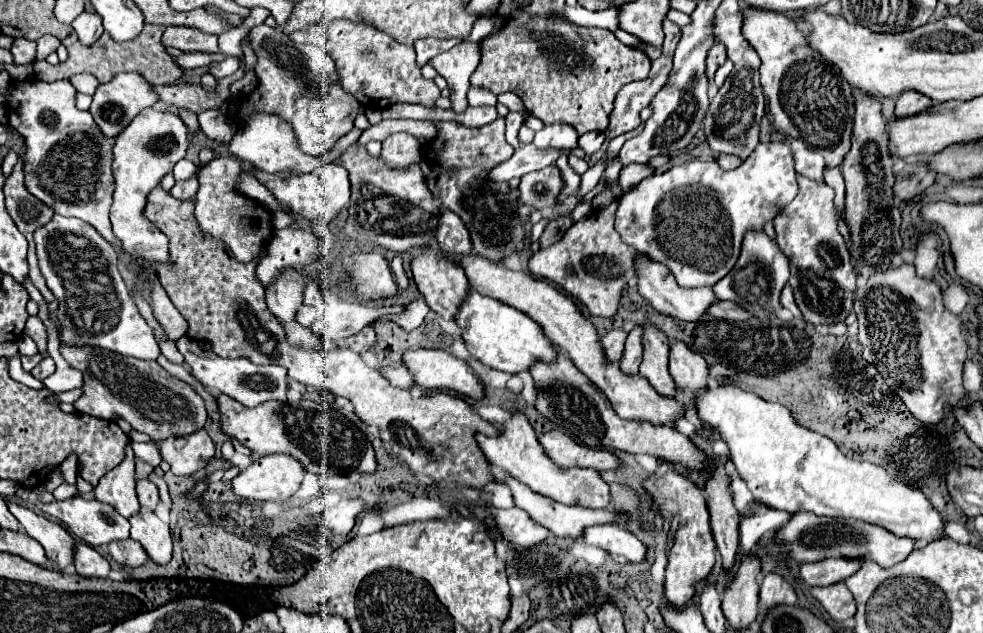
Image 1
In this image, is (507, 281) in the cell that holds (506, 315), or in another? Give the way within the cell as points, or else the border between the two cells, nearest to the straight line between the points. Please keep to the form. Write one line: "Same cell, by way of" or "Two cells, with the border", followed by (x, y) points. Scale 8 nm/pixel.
Two cells, with the border (480, 293), (482, 296), (494, 298), (494, 300), (508, 304), (508, 306), (520, 310), (520, 312), (527, 314), (534, 320)

